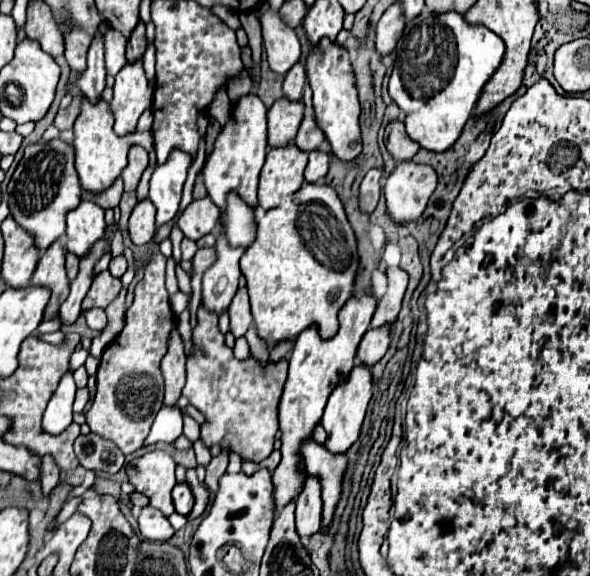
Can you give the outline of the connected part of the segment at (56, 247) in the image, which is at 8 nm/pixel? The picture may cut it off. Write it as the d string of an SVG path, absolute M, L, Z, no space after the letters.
M63 240L53 242L39 258L37 270L31 278L33 286L47 286L51 290L49 304L45 308L43 320L53 320L59 316L59 306L67 300L69 280L65 274L65 250Z

